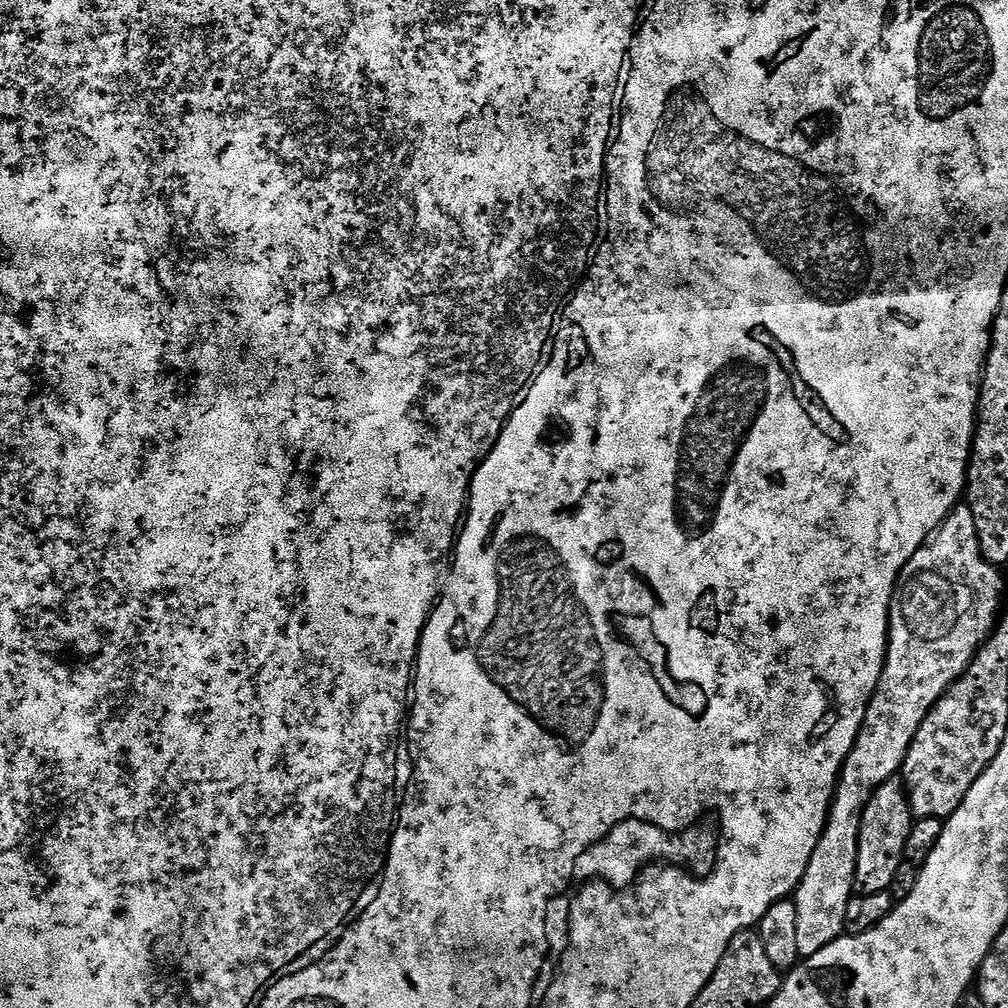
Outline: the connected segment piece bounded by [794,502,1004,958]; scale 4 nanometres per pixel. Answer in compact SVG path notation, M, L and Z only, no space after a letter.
M961 502L953 508L949 516L936 527L932 537L900 571L888 615L888 653L884 659L882 678L874 690L872 701L868 703L858 738L840 771L840 782L832 798L824 833L820 835L818 846L814 846L810 866L806 866L806 874L794 893L801 957L818 954L818 950L830 946L830 942L837 940L844 932L846 906L856 886L858 830L862 814L878 786L893 779L903 769L906 754L914 742L914 734L918 734L918 726L922 726L926 714L930 714L945 690L969 668L976 652L996 631L998 617L1002 612L1000 599L1004 596L1004 580L1000 572L1001 569L991 564L978 546L978 530L974 527L972 507L967 502Z

